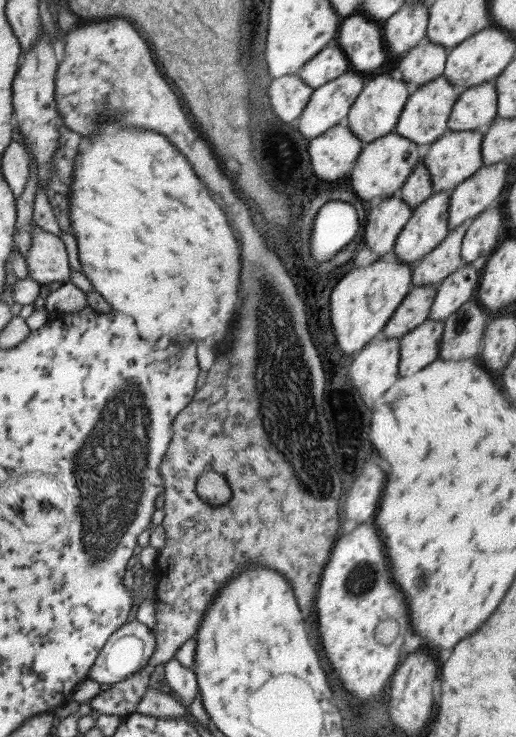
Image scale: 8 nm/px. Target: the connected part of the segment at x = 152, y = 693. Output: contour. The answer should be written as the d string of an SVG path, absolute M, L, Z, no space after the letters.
M147 688L143 691L141 699L135 705L136 712L155 717L181 717L186 710L175 696L167 695L156 689Z

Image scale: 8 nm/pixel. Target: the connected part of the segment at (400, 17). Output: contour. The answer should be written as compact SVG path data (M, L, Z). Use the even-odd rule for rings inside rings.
M405 3L381 23L382 40L392 55L401 58L426 36L427 10L425 3Z

